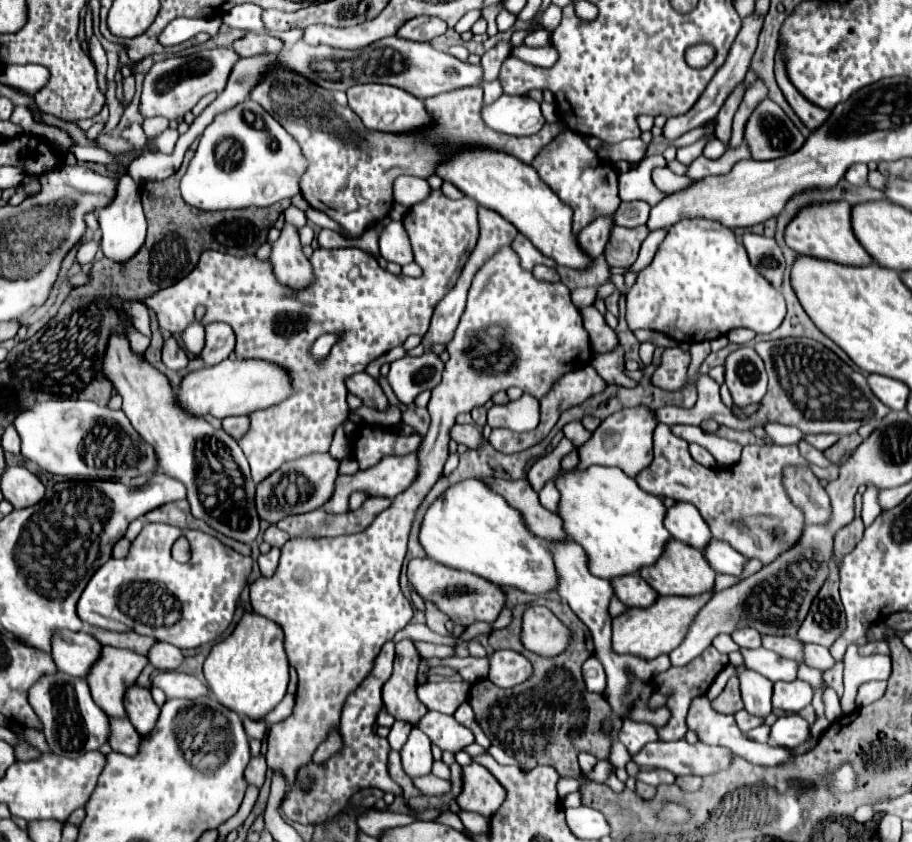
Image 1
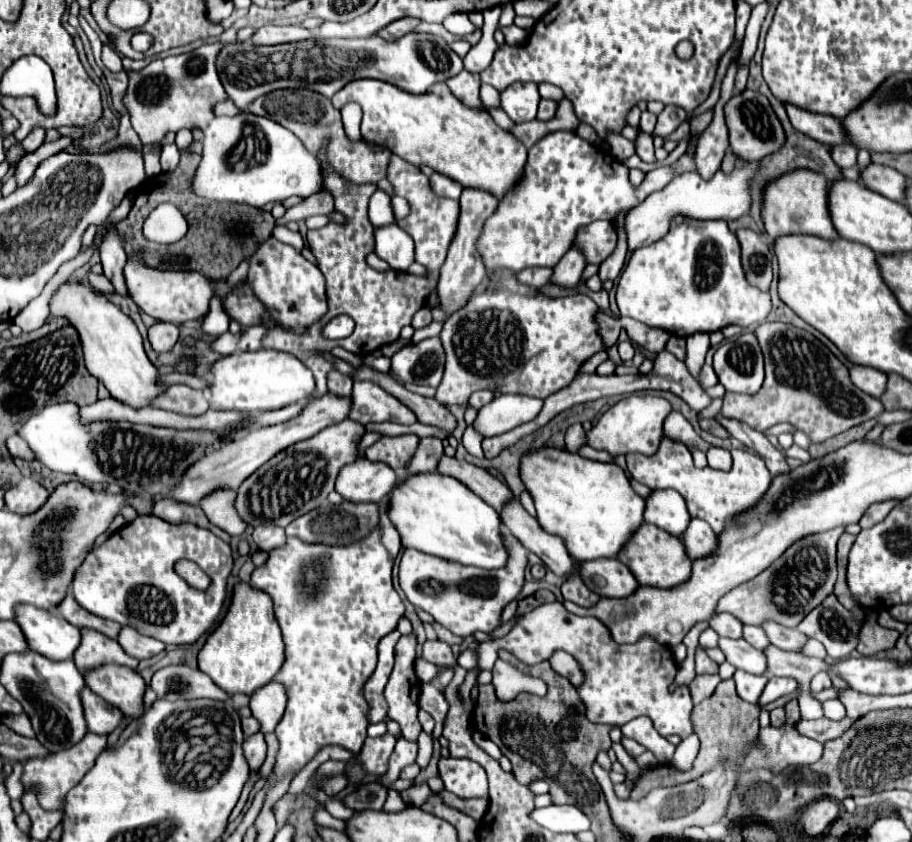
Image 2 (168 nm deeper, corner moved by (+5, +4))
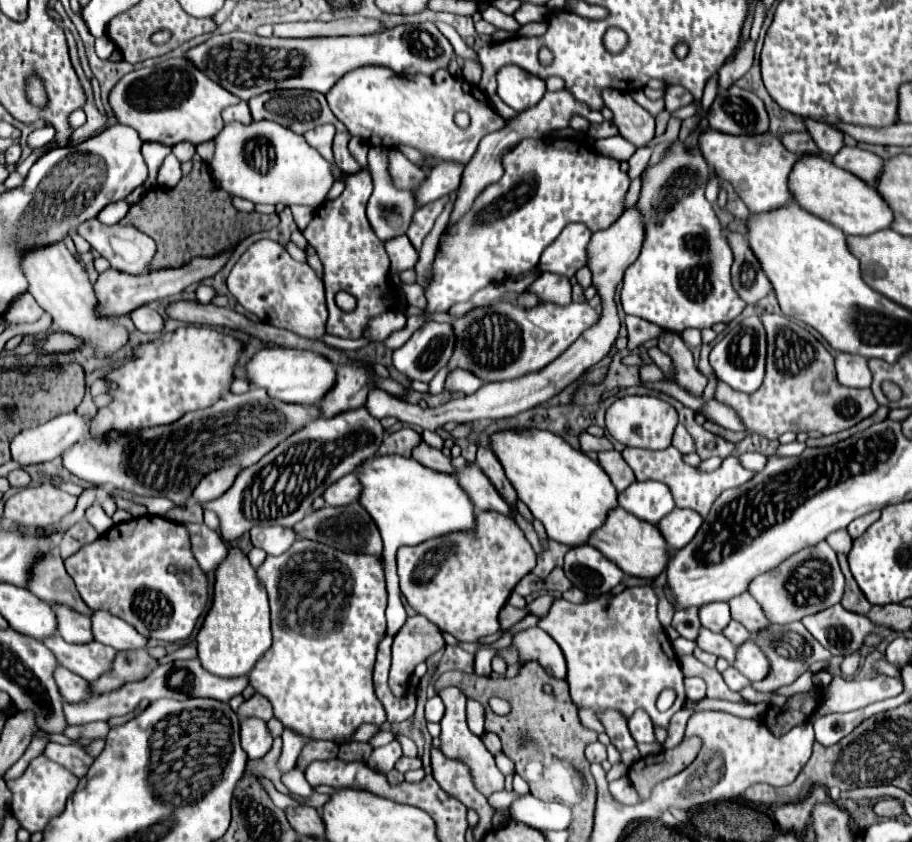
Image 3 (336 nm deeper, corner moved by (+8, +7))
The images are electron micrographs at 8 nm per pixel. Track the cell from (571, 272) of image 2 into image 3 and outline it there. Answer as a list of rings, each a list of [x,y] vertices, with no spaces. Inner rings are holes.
[[[542,272],[534,282],[532,288],[526,288],[526,292],[532,292],[538,296],[540,302],[552,302],[552,304],[568,304],[570,302],[570,282],[564,276]]]

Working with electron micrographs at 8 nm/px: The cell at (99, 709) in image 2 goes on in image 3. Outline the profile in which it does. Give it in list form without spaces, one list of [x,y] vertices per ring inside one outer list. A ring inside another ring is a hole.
[[[64,666],[56,668],[54,676],[56,676],[56,684],[60,688],[62,700],[66,700],[66,702],[80,702],[84,698],[90,698],[90,688],[88,688],[88,682],[84,678],[72,674]]]

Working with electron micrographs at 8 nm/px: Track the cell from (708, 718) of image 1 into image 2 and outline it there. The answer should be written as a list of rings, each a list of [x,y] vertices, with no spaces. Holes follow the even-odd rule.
[[[543,603],[533,611],[525,613],[515,627],[503,639],[493,639],[487,643],[479,643],[475,647],[477,667],[479,671],[491,669],[497,651],[507,649],[517,659],[527,665],[541,663],[541,657],[551,657],[553,651],[561,649],[579,659],[585,671],[585,683],[579,687],[579,695],[587,707],[587,719],[593,723],[607,725],[625,725],[627,721],[647,715],[655,729],[663,735],[679,735],[681,739],[693,733],[691,711],[693,701],[689,687],[677,687],[673,693],[667,691],[667,685],[673,683],[677,673],[677,665],[673,661],[671,649],[659,645],[657,641],[643,637],[633,645],[617,645],[611,639],[609,629],[595,617],[579,617],[569,613],[563,603]]]

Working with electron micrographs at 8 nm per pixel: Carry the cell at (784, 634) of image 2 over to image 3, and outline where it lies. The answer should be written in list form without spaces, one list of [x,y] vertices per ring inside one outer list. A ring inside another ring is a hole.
[[[748,592],[732,598],[730,602],[730,610],[732,610],[732,618],[740,624],[744,624],[744,628],[752,634],[756,634],[760,628],[768,626],[768,620],[762,612],[762,608],[758,606],[756,600],[752,600],[752,596],[748,596]]]

